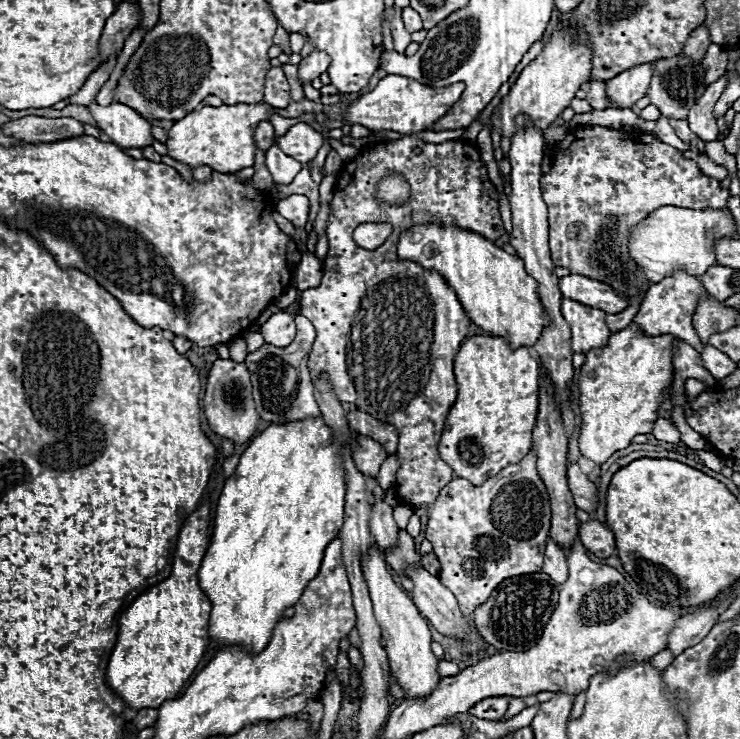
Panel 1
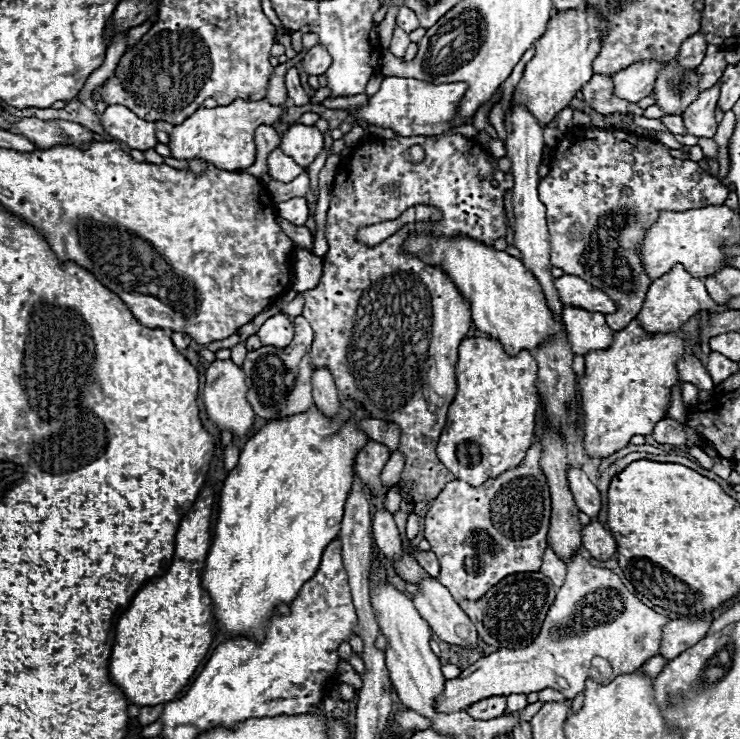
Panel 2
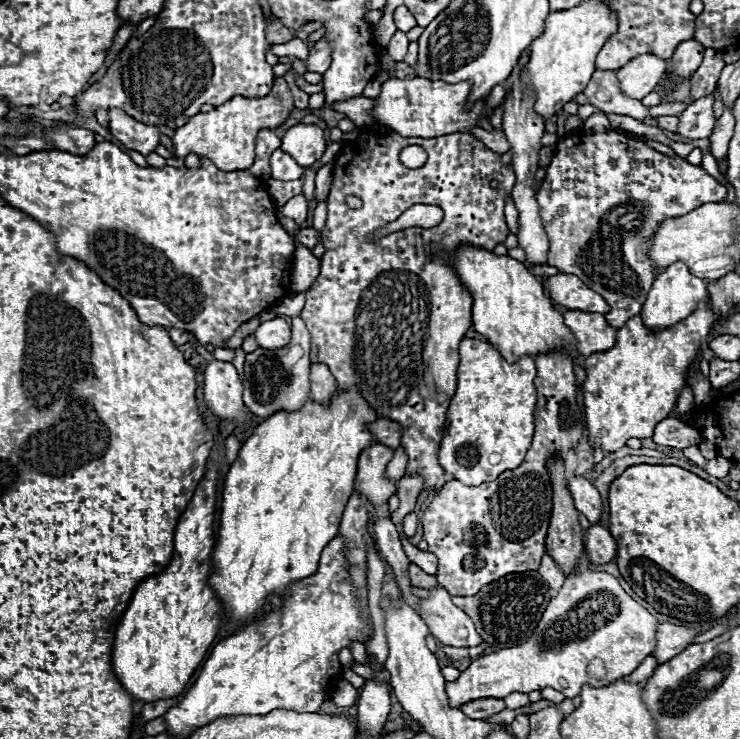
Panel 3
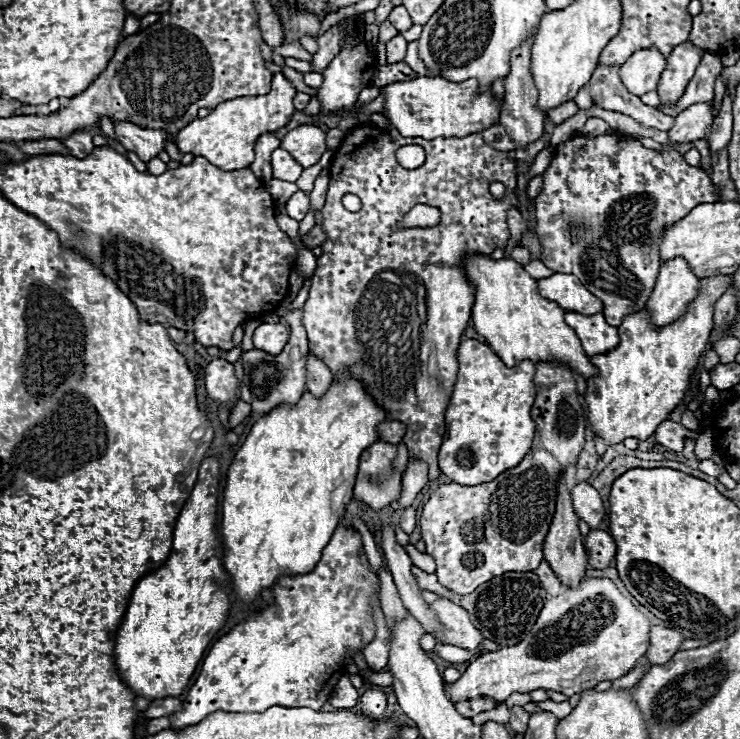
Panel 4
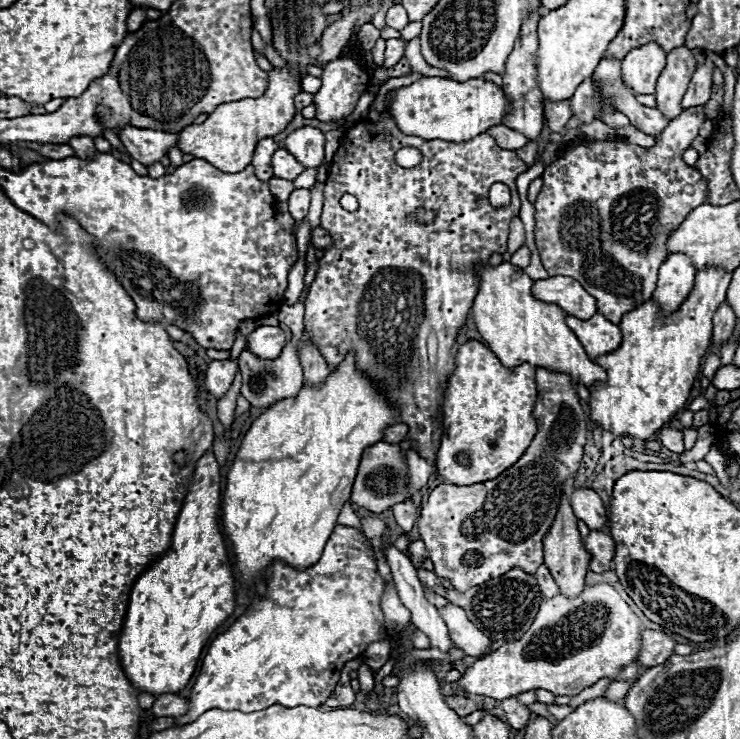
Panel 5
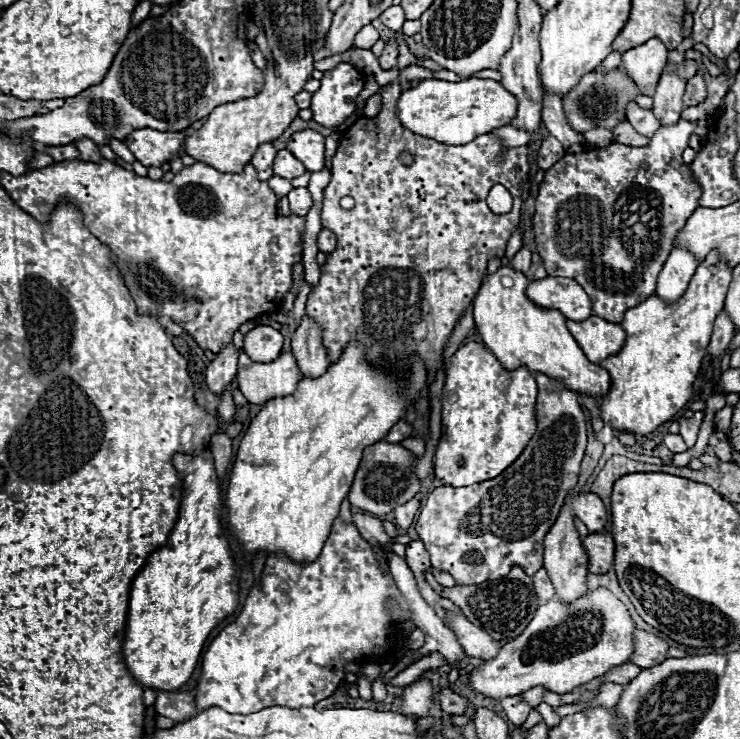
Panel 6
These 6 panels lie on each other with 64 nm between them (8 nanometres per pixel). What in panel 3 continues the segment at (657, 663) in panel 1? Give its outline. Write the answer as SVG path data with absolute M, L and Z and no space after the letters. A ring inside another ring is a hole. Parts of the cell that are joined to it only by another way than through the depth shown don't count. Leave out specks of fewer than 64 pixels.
M648 656L630 676L626 676L626 678L622 678L624 682L632 682L632 684L638 684L638 682L644 682L644 680L648 680L648 676L652 676L652 672L656 670L656 660L652 658L652 656Z

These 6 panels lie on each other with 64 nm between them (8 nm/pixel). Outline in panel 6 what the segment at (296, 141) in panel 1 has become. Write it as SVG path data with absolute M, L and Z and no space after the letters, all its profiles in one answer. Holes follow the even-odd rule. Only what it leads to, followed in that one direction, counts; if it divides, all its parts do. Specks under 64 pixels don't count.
M302 130L292 134L286 146L306 168L308 172L324 170L324 136L314 130Z

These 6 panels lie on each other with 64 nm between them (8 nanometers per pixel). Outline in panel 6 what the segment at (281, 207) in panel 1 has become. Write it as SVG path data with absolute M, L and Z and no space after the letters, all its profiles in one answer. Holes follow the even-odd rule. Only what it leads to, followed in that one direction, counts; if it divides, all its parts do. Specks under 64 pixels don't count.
M308 188L290 190L288 200L290 200L290 208L292 208L292 212L296 212L296 216L306 216L312 206L312 198L310 198Z

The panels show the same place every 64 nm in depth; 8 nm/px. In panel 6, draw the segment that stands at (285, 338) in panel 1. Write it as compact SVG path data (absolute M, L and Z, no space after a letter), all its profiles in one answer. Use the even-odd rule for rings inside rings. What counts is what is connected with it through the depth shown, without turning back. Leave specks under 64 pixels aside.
M258 326L244 334L242 352L248 354L254 362L272 362L280 356L282 334L272 326Z

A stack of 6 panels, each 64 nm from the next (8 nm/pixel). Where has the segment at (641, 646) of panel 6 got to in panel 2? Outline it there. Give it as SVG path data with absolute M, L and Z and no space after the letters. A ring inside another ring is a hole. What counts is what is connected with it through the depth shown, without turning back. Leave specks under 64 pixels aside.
M678 618L678 620L670 620L664 628L662 628L662 642L660 642L660 654L666 660L672 660L676 656L680 656L680 652L688 650L692 644L700 642L708 628L710 628L710 618L706 620L696 620L696 618Z

